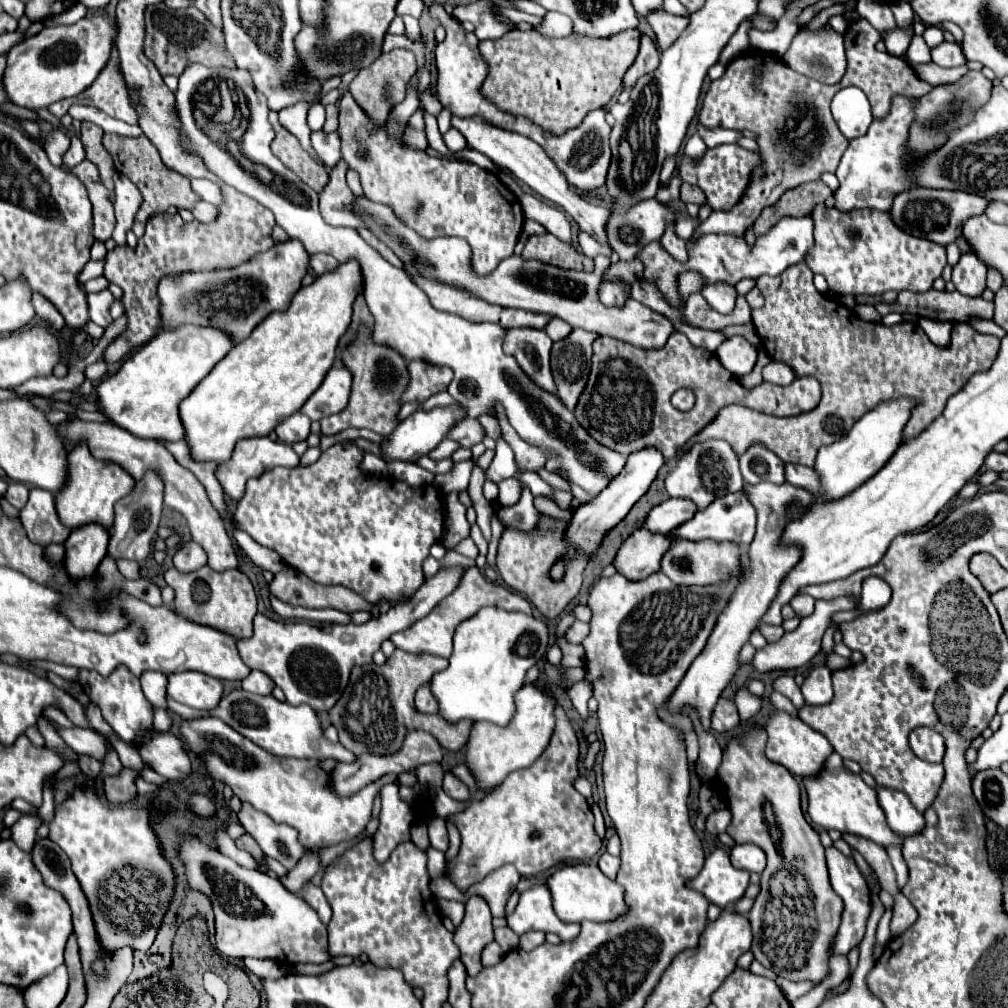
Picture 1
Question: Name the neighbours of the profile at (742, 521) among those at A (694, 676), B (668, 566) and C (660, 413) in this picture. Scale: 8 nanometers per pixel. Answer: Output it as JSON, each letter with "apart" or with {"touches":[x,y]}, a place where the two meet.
{"A":{"touches":[754,512]},"B":{"touches":[711,539]},"C":"apart"}

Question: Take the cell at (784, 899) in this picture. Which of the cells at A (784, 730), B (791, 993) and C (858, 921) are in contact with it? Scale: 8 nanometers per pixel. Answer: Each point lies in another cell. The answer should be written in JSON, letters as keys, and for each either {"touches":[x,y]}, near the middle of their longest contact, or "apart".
{"A":{"touches":[770,759]},"B":{"touches":[797,981]},"C":{"touches":[837,895]}}

